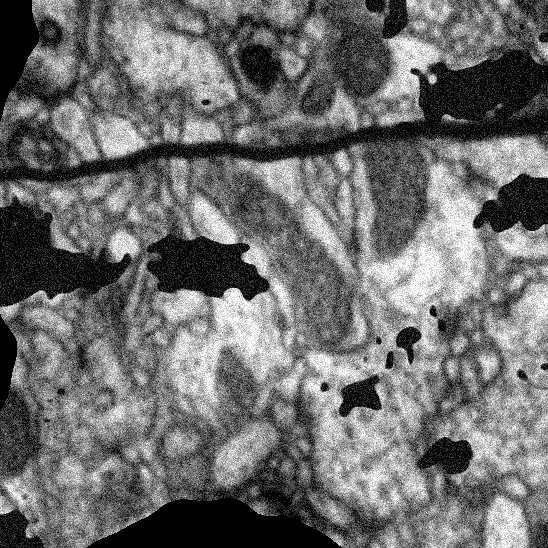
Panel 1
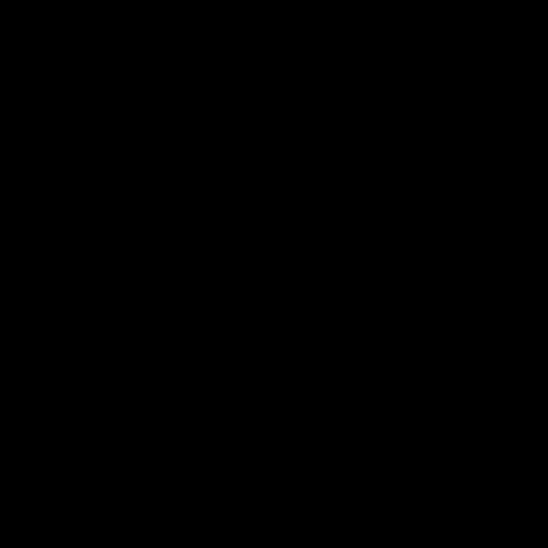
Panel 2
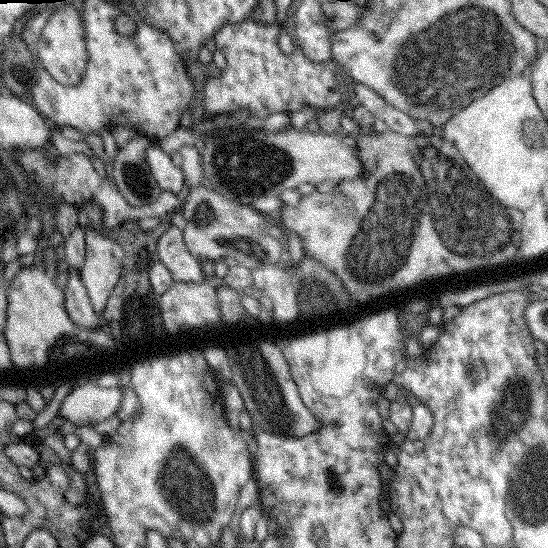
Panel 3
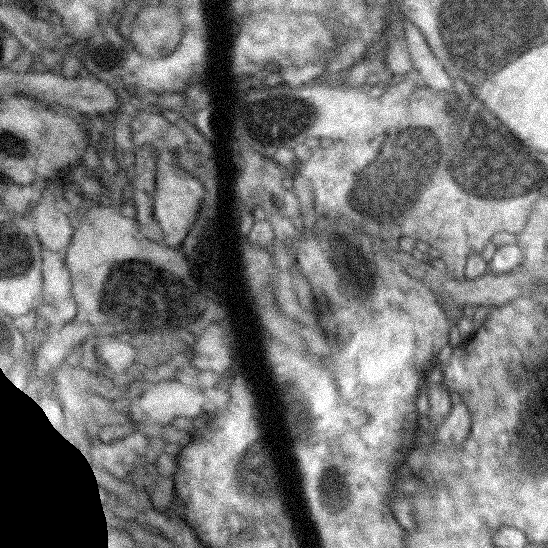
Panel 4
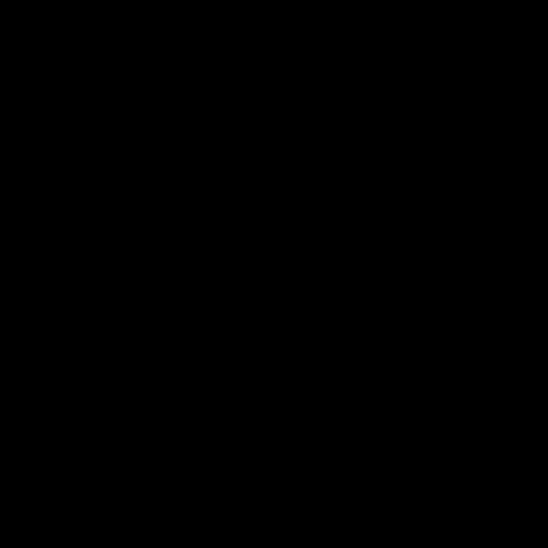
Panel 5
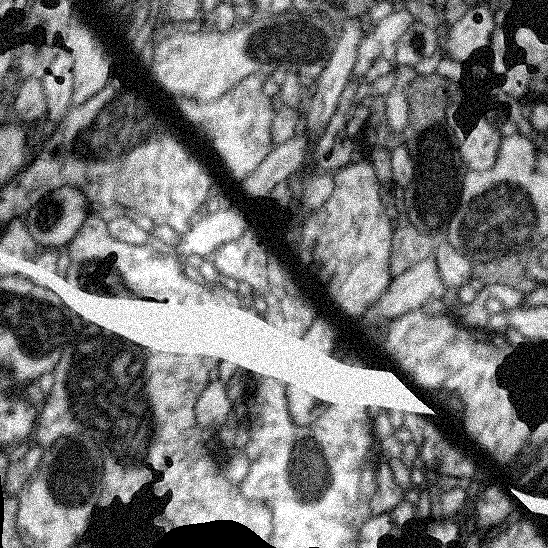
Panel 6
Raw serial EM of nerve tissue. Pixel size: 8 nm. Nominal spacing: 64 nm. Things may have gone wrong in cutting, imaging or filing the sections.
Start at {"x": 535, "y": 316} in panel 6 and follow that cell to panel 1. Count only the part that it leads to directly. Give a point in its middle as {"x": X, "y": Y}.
{"x": 181, "y": 306}

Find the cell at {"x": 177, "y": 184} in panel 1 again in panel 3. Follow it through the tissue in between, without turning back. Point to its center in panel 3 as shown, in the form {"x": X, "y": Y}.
{"x": 80, "y": 310}

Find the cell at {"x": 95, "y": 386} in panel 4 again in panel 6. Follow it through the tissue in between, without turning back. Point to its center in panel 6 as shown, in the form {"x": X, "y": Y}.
{"x": 547, "y": 296}

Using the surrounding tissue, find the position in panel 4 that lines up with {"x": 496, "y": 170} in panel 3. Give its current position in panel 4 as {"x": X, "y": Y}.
{"x": 530, "y": 124}

